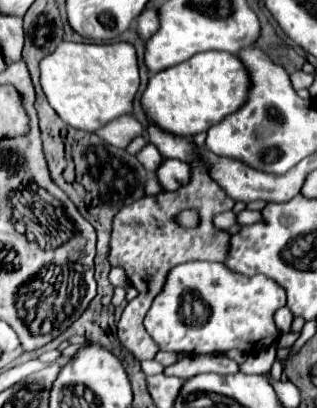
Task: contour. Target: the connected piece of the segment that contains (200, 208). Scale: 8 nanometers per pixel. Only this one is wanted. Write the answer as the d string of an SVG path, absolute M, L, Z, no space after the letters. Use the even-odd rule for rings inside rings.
M192 163L192 179L180 191L162 191L154 197L142 197L142 201L136 201L134 205L128 205L126 209L120 211L120 223L114 223L114 231L112 231L110 263L114 267L122 267L128 273L132 285L140 291L140 295L128 301L129 306L126 306L117 323L116 334L121 345L124 345L136 359L140 361L154 359L154 355L158 353L158 345L146 333L142 321L152 305L152 299L164 287L170 269L186 261L224 261L230 235L226 231L218 231L212 225L212 217L222 211L230 211L232 207L234 201L230 201L230 197L226 197L226 193L222 193L222 189L218 189L218 185L210 181L210 177L206 177L206 169L202 169L202 165ZM182 209L198 211L200 215L198 227L186 229L176 223L176 215Z

